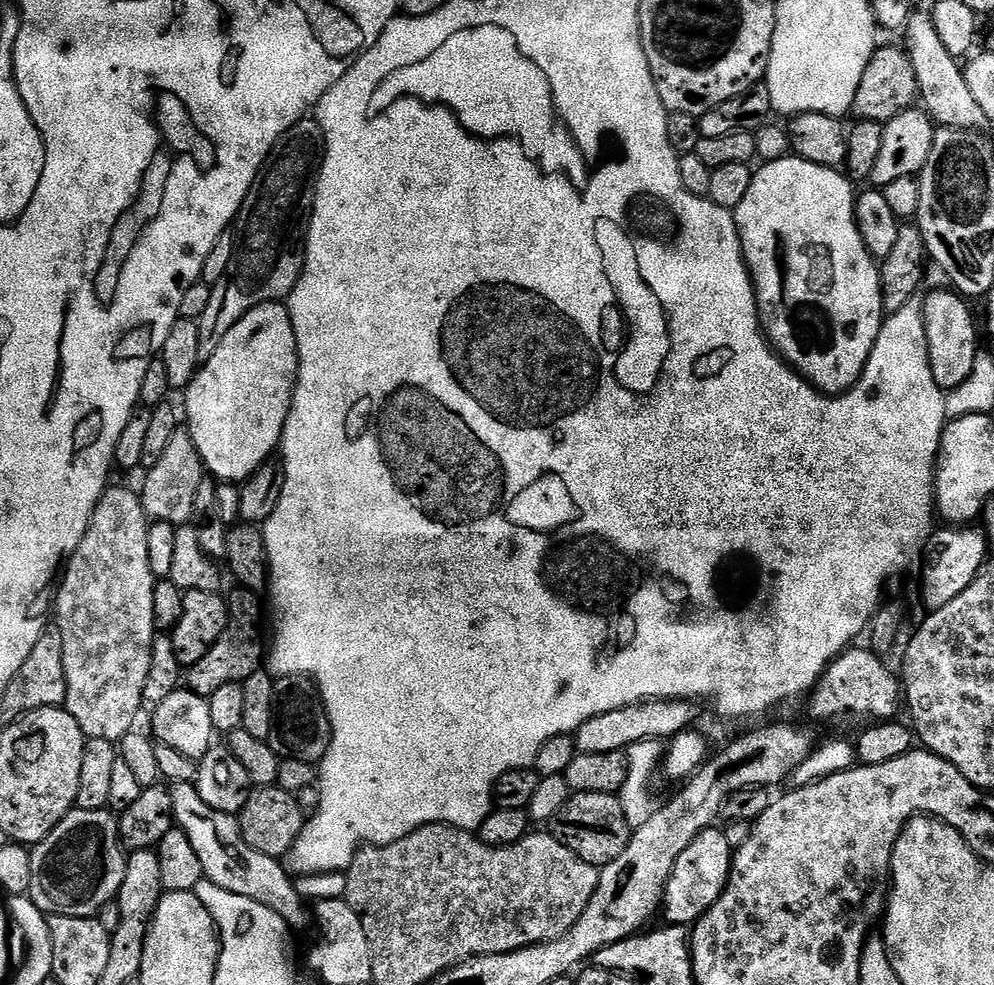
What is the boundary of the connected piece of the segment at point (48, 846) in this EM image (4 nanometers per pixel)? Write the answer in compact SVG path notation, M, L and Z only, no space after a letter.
M76 808L62 818L62 822L58 822L58 826L54 826L54 830L50 830L50 834L46 834L46 838L42 838L42 842L38 842L32 849L32 861L30 862L30 890L28 896L34 903L36 909L48 916L90 916L95 917L102 910L102 906L113 903L119 897L120 887L122 886L122 878L126 878L126 862L128 856L126 849L120 842L120 826L117 817L108 810L82 810Z

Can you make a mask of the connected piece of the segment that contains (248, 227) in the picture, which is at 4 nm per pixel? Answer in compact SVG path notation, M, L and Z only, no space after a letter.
M305 118L296 127L291 128L282 138L278 138L272 155L258 170L252 183L252 189L240 207L234 221L235 233L232 250L232 261L226 266L226 274L217 284L211 285L210 306L206 306L206 314L198 321L200 326L200 341L198 354L201 361L208 360L214 350L218 350L218 342L226 338L226 334L250 310L259 304L271 304L283 301L294 290L298 278L304 269L304 245L306 243L306 228L312 214L312 197L316 194L316 177L320 175L322 163L322 133L315 119Z

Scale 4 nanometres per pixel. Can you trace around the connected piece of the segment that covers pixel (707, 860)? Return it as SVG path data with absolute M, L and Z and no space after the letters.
M716 826L702 830L702 834L698 834L698 838L694 838L694 842L690 842L690 846L686 846L686 850L682 850L682 854L678 854L678 862L674 862L674 870L668 879L668 891L664 894L663 907L666 912L668 908L667 923L669 925L695 925L700 916L706 914L706 910L710 910L714 906L714 902L718 902L718 898L724 893L724 887L728 885L728 876L732 872L733 855L734 850L730 846L730 842L726 842L726 834Z

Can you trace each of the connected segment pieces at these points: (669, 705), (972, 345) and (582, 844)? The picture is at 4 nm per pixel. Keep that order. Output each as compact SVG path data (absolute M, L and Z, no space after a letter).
M686 700L640 701L618 710L607 711L588 719L574 733L575 749L579 753L612 753L625 751L642 740L668 740L687 731L698 718L699 708Z
M947 290L948 292L932 292L929 296L925 295L923 297L924 301L924 343L928 352L928 357L930 358L930 370L934 374L934 382L938 387L945 390L951 390L962 386L966 382L966 378L970 378L971 371L974 370L974 360L978 353L978 346L976 346L976 332L978 336L978 326L972 322L972 312L968 309L969 301L965 297L961 296L959 292L955 290Z
M572 792L562 810L558 810L558 814L550 821L550 834L553 838L562 842L562 846L574 850L580 860L597 866L614 862L614 858L626 850L633 831L622 810L619 795Z

